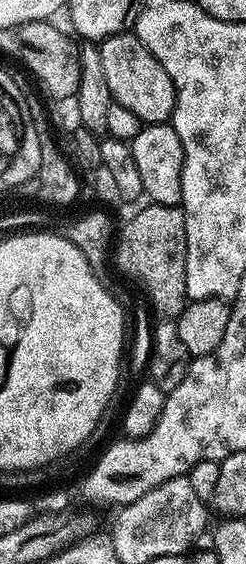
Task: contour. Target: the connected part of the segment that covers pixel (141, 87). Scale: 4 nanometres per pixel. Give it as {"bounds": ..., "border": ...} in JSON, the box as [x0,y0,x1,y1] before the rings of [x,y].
{"bounds":[98,33,178,125],"border":[[[133,33],[113,35],[101,40],[98,47],[100,61],[104,61],[104,77],[113,102],[124,105],[124,109],[136,113],[143,125],[170,123],[174,117],[174,106],[178,100],[178,90],[174,88],[172,77],[164,73],[164,65],[152,57],[152,53]]]}

